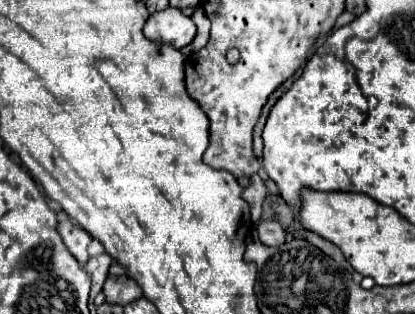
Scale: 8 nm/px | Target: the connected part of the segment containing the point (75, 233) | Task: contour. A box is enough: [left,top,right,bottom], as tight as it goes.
[57,218,93,266]

